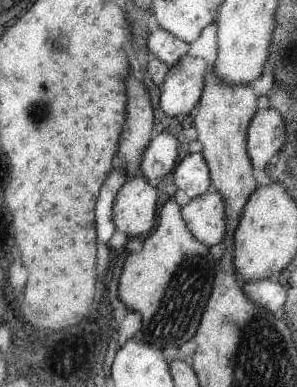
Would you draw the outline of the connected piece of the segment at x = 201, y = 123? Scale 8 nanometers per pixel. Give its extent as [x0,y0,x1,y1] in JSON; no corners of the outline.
[193,69,258,242]

